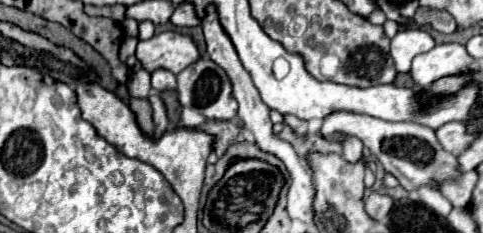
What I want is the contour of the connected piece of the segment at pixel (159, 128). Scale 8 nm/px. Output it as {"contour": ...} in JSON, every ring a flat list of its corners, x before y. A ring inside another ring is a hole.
{"contour":[[153,92,149,96,149,102,153,106,153,122,155,122,155,138,159,138,165,130,167,130,167,110,165,110,165,104,163,100,159,98,157,92]]}

